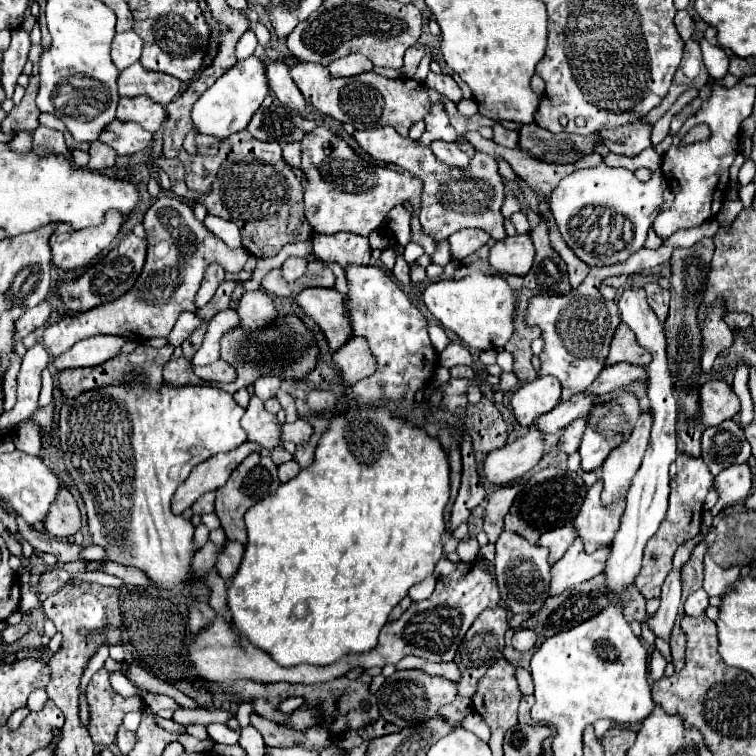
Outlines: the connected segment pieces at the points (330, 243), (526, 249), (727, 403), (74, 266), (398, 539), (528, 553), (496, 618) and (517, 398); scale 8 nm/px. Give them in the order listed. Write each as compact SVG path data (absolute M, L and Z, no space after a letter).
M352 232L314 236L314 256L322 262L336 262L342 268L348 264L366 266L370 262L370 254L372 248L368 244L368 238Z
M516 234L512 238L504 238L490 248L490 264L504 274L524 276L532 268L534 260L534 244L530 234Z
M708 380L702 386L700 406L704 426L716 426L740 412L740 400L726 380Z
M114 210L106 214L104 224L74 232L70 226L56 224L50 236L52 264L64 272L76 272L102 254L118 236L122 218Z
M350 406L340 414L330 418L330 426L322 434L314 462L308 468L302 468L296 478L286 484L280 484L274 494L254 504L244 520L248 528L248 544L244 552L244 560L240 564L238 574L228 588L228 606L234 614L234 626L244 632L250 642L262 650L266 650L280 666L296 666L296 664L332 664L346 654L370 652L376 642L380 628L386 624L392 608L408 594L408 590L428 578L434 572L434 564L444 556L442 552L442 534L444 534L444 508L450 500L450 464L442 444L428 436L422 428L404 422L396 416L388 406L376 406L368 410L358 410L358 406Z
M502 532L496 542L496 578L500 586L500 600L512 614L538 614L544 606L544 600L550 596L548 582L550 582L550 564L548 564L548 550L542 546L528 544L526 538L514 532Z
M498 606L498 608L492 608L492 610L486 610L480 614L480 618L476 618L476 622L472 624L472 628L468 630L464 642L460 644L460 650L456 652L456 666L462 674L462 678L456 682L456 690L460 696L472 696L476 692L476 684L478 680L486 674L486 670L502 656L502 650L504 650L504 634L508 630L508 616L506 616L506 610L504 606Z
M540 376L522 384L512 396L512 412L520 426L530 426L542 414L550 412L560 402L560 382L550 376Z

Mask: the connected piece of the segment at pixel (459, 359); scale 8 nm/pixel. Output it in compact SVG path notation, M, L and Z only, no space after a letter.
M450 342L440 354L440 364L446 368L452 368L456 364L472 364L472 356L460 342Z

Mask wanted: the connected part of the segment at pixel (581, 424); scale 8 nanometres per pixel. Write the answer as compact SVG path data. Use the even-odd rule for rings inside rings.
M584 416L584 418L576 418L572 424L566 426L566 430L558 442L558 446L564 454L572 454L578 450L580 442L582 442L582 434L586 430L586 424L588 424L588 418Z

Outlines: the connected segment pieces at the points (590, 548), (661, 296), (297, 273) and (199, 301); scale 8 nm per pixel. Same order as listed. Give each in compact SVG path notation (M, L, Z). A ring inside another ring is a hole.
M598 478L596 484L588 490L580 514L574 520L586 552L594 552L600 546L610 544L616 530L620 528L620 514L624 514L624 498L612 506L604 506L600 500L600 492L602 482Z
M648 282L648 304L652 306L660 322L664 322L668 316L668 300L670 300L668 290L664 290L658 282Z
M288 258L284 264L282 264L282 276L286 282L294 282L298 280L304 272L306 272L306 266L308 266L308 260L306 258Z
M210 264L206 274L204 274L202 286L196 294L196 308L202 308L212 300L216 288L222 284L222 280L224 280L224 268L220 264Z

